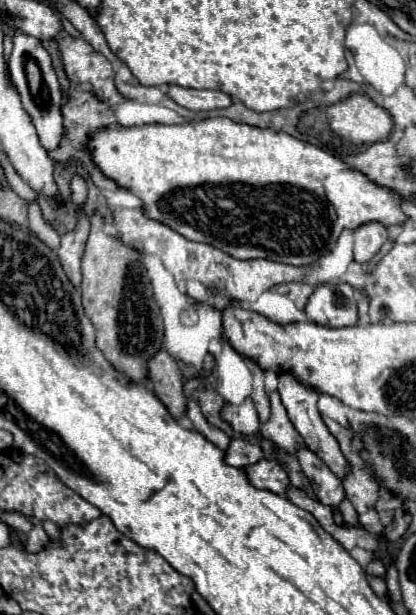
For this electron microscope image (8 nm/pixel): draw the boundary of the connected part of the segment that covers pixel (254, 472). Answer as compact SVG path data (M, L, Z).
M260 459L258 463L244 467L244 473L256 489L266 489L278 495L282 495L288 489L288 475L278 461Z

